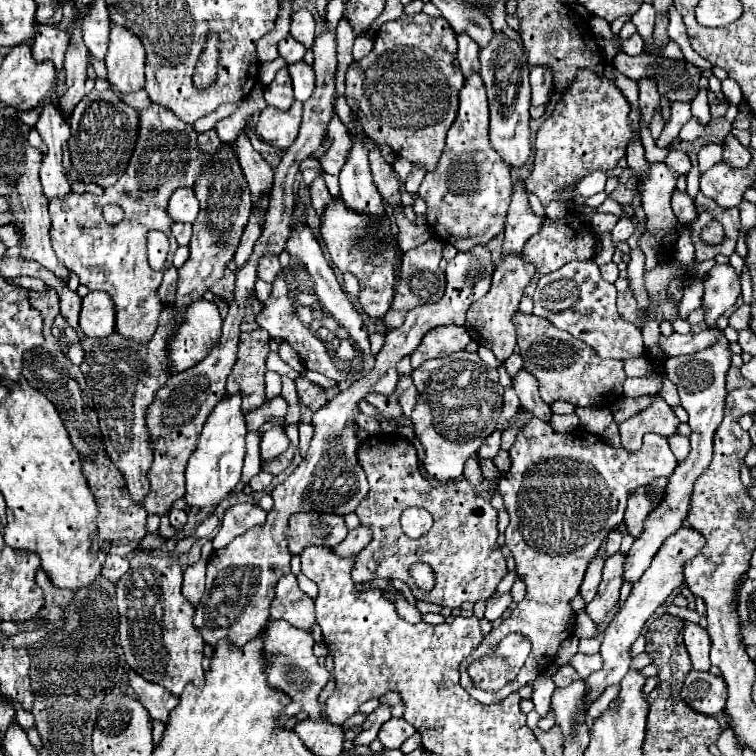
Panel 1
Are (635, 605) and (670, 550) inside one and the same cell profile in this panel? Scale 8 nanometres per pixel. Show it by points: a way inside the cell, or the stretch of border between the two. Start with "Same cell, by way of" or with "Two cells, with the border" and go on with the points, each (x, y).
Same cell, by way of (664, 557)

